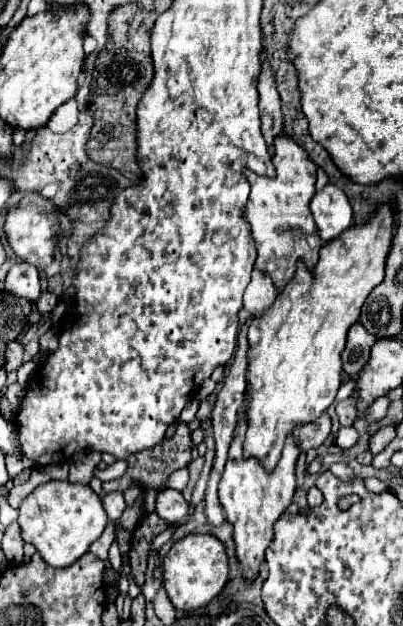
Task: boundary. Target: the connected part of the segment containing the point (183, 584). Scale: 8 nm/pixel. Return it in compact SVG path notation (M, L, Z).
M188 534L174 542L162 562L164 588L178 610L196 610L216 598L228 582L228 556L224 544L212 534Z

